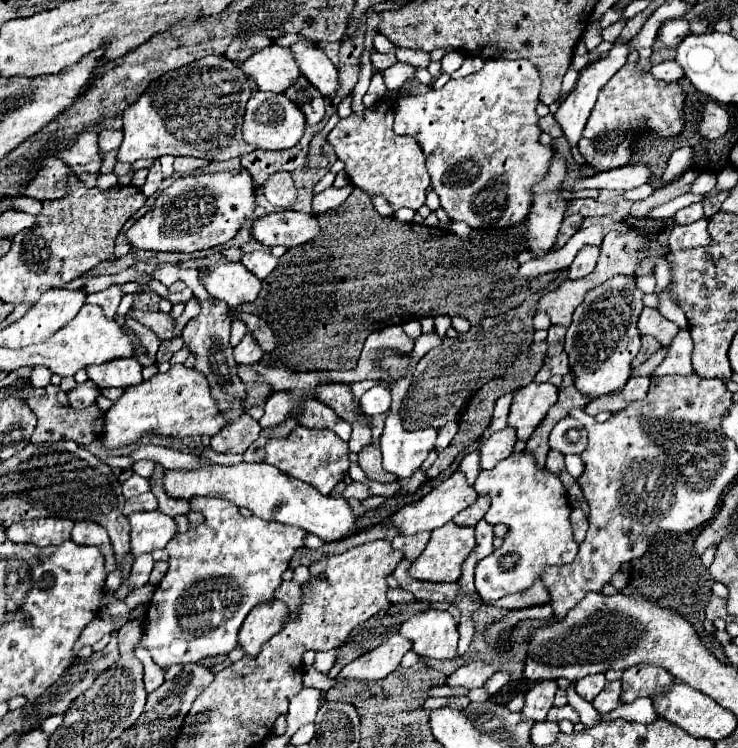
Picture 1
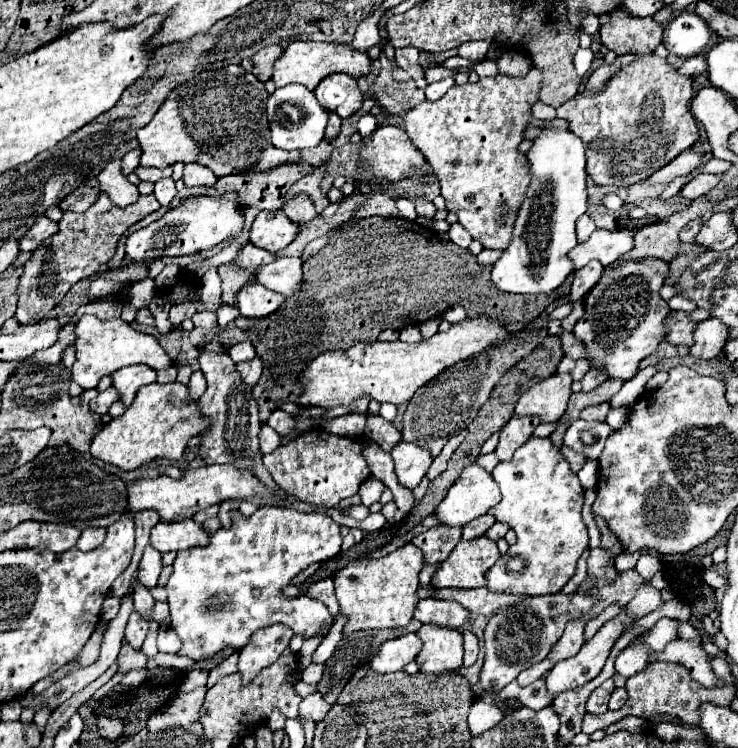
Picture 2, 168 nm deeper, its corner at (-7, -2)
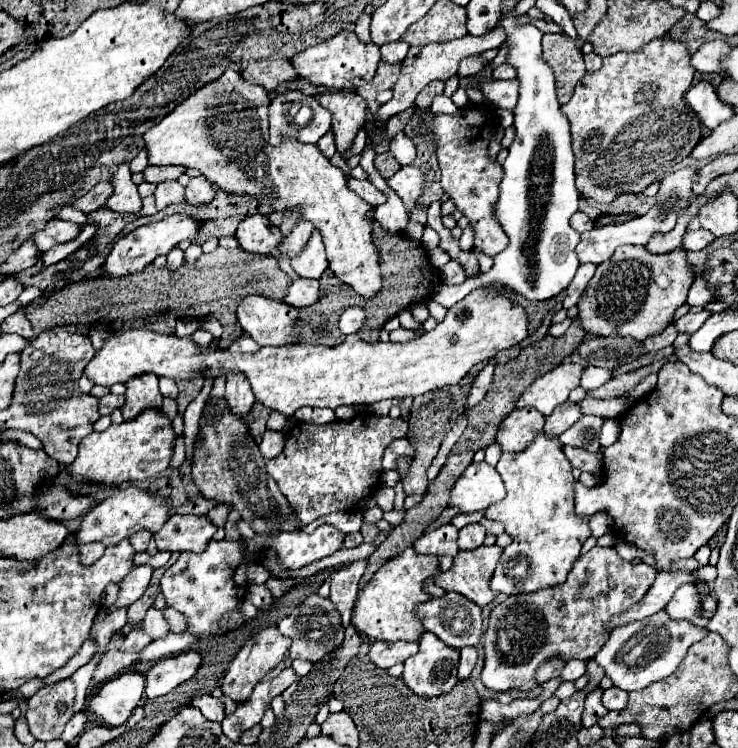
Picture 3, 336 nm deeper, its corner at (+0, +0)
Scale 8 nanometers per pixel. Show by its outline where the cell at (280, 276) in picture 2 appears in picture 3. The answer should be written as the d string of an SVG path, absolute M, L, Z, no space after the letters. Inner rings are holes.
M294 278L290 280L290 286L286 290L284 302L292 304L292 306L308 306L312 302L316 302L320 290L318 290L318 280L310 280L310 278Z

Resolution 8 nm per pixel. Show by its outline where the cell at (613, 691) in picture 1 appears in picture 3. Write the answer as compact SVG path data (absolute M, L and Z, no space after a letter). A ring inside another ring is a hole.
M612 686L612 688L604 690L602 702L604 702L606 710L622 710L626 706L626 702L628 702L628 692Z

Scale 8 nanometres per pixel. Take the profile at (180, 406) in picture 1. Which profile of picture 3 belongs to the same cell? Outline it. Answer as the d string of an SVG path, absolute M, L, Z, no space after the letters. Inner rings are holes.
M146 408L128 422L110 424L110 428L100 434L88 434L80 442L76 460L70 464L70 474L74 474L78 480L102 484L122 484L128 480L152 478L170 466L170 460L174 456L174 440L176 434L172 420L164 414L164 410Z

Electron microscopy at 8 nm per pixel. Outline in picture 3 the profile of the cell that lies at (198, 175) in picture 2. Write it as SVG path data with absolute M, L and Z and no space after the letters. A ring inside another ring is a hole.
M204 176L190 178L186 186L186 202L190 204L204 204L214 198L214 186Z

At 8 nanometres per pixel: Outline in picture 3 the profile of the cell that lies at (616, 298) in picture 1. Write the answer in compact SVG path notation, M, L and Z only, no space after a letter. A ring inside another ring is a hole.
M620 246L612 258L598 264L594 278L588 282L582 298L578 300L580 326L586 330L586 336L630 336L636 342L656 336L674 322L674 312L686 302L692 278L694 272L686 262L682 248L668 254L650 254L644 246Z

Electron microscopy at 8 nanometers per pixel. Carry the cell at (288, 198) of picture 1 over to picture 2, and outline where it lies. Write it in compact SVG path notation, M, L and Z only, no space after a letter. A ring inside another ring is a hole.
M299 194L299 196L295 196L289 204L285 204L283 212L289 216L291 222L295 222L295 224L299 224L299 226L309 224L309 222L317 216L311 200L309 200L305 194Z

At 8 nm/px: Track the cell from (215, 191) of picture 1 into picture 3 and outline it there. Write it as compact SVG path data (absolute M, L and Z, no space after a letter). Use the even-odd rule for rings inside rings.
M172 214L160 222L154 222L154 224L146 224L146 226L140 226L136 230L132 230L130 234L126 234L124 238L120 238L112 252L108 254L106 262L104 262L104 276L124 276L124 274L132 274L132 272L140 272L144 270L156 256L160 254L168 254L174 246L178 246L180 242L184 240L194 240L198 236L198 230L200 230L202 222L186 216L186 214Z

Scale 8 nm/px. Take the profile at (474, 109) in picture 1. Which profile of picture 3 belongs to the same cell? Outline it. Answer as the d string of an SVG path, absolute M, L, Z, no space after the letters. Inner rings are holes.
M468 104L454 114L432 114L426 130L436 144L436 156L440 164L440 184L450 196L456 210L460 210L474 230L474 246L488 256L498 254L508 244L508 238L496 220L496 202L500 194L500 182L504 178L502 164L488 154L492 134L496 132L494 108L488 104Z

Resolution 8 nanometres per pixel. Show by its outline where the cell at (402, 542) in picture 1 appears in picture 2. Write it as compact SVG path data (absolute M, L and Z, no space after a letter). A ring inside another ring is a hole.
M435 526L413 538L413 544L425 552L425 564L435 564L447 560L455 544L461 540L461 528Z

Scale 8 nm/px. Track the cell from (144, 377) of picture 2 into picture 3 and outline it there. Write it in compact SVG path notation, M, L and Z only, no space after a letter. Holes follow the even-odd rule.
M140 374L124 382L126 386L126 402L120 408L124 420L134 418L140 410L148 406L162 406L162 394L158 390L158 376L154 374Z

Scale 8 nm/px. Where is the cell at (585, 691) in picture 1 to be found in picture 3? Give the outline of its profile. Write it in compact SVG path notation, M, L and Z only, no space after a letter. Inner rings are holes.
M596 688L592 690L588 696L586 696L586 702L584 702L584 714L582 714L582 724L588 728L588 726L594 726L598 722L600 716L604 716L608 710L602 706L602 688Z

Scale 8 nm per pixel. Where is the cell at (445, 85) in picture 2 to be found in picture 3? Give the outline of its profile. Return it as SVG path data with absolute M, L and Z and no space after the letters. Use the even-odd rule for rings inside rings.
M436 94L436 96L432 98L430 110L432 110L432 112L452 112L452 110L456 110L456 106L454 106L454 102L452 102L446 94Z

